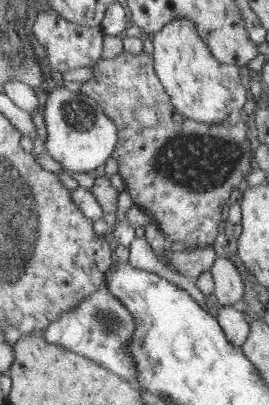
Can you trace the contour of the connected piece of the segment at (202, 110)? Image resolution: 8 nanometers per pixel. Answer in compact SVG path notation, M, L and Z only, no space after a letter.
M175 18L172 24L152 37L157 74L171 94L177 113L199 123L219 125L233 110L243 108L247 90L241 84L239 65L221 64L205 44L193 20Z

